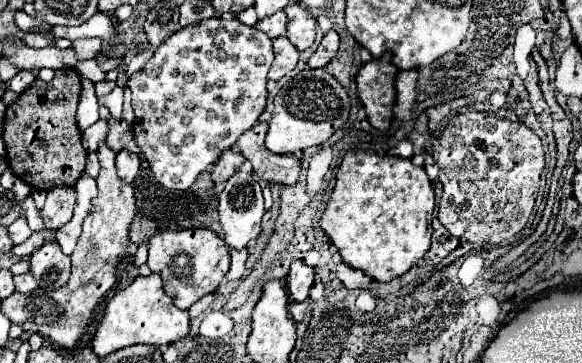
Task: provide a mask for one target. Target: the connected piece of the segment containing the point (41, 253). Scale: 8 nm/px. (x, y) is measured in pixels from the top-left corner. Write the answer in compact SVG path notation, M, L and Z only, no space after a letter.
M48 241L32 253L30 263L30 273L44 289L60 289L70 277L70 257L62 253L56 241Z

